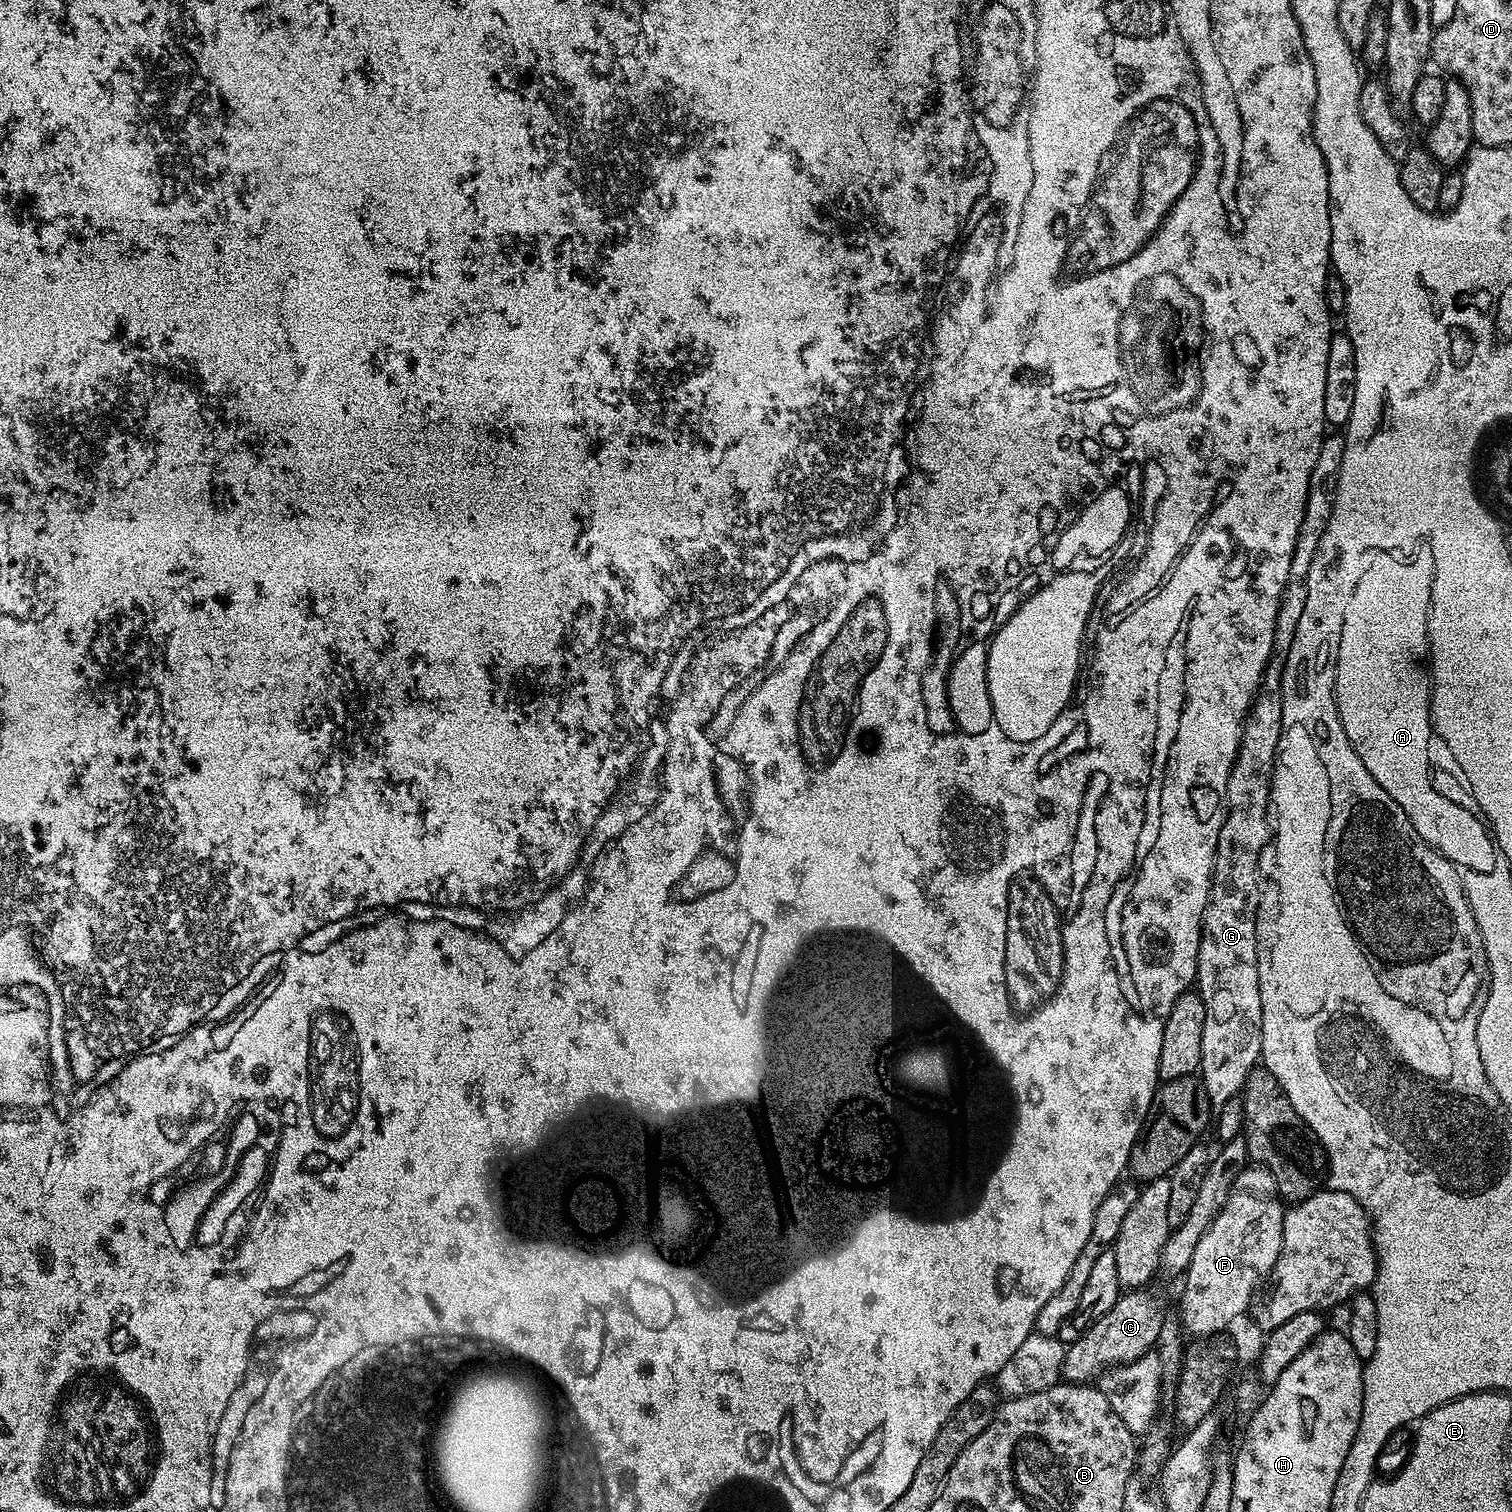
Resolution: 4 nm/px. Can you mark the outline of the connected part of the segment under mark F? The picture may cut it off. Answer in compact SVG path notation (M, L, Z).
M1257 1163L1240 1169L1240 1173L1234 1178L1230 1194L1226 1198L1226 1206L1220 1213L1212 1217L1211 1226L1206 1230L1206 1234L1202 1234L1202 1238L1194 1250L1194 1258L1186 1269L1188 1285L1185 1286L1184 1293L1180 1296L1178 1319L1187 1335L1189 1332L1192 1338L1215 1337L1217 1334L1223 1333L1220 1331L1235 1316L1242 1315L1244 1311L1245 1315L1249 1311L1250 1305L1261 1287L1260 1279L1263 1276L1265 1279L1271 1273L1280 1256L1285 1211L1286 1204L1274 1182L1272 1171Z

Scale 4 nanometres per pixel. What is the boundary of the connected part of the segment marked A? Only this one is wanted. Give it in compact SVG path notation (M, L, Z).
M1377 551L1365 563L1364 573L1358 578L1358 586L1354 586L1354 594L1350 598L1350 606L1346 606L1346 618L1342 618L1342 638L1338 642L1338 658L1336 659L1336 709L1338 718L1342 722L1342 730L1346 730L1346 738L1350 738L1350 746L1362 758L1362 766L1370 770L1374 782L1406 810L1406 818L1422 834L1422 838L1436 852L1441 852L1451 864L1461 870L1470 872L1489 872L1492 869L1492 848L1488 848L1488 836L1480 832L1480 824L1468 816L1468 812L1460 812L1460 808L1452 808L1452 804L1444 804L1432 788L1428 788L1428 776L1424 776L1424 740L1428 740L1428 680L1424 680L1424 668L1420 668L1420 660L1424 660L1424 608L1428 608L1428 580L1432 580L1432 560L1428 556L1420 556L1416 564L1400 564L1400 560L1393 558L1391 551Z

